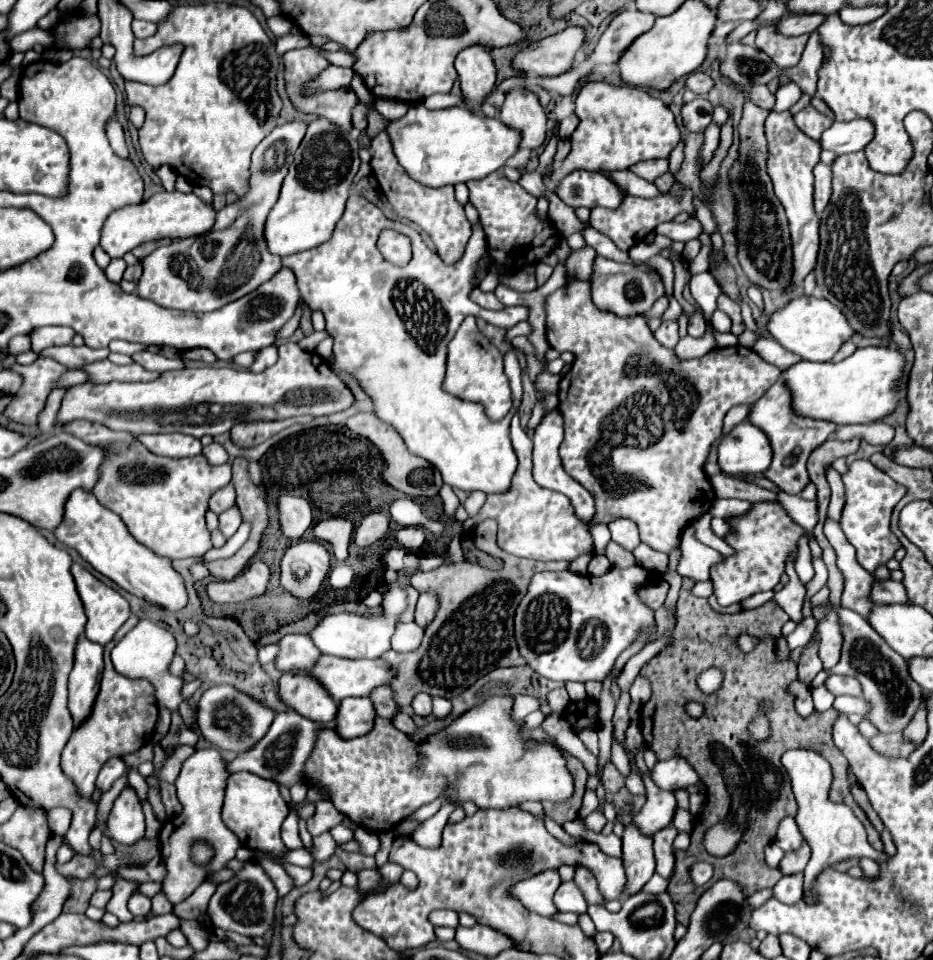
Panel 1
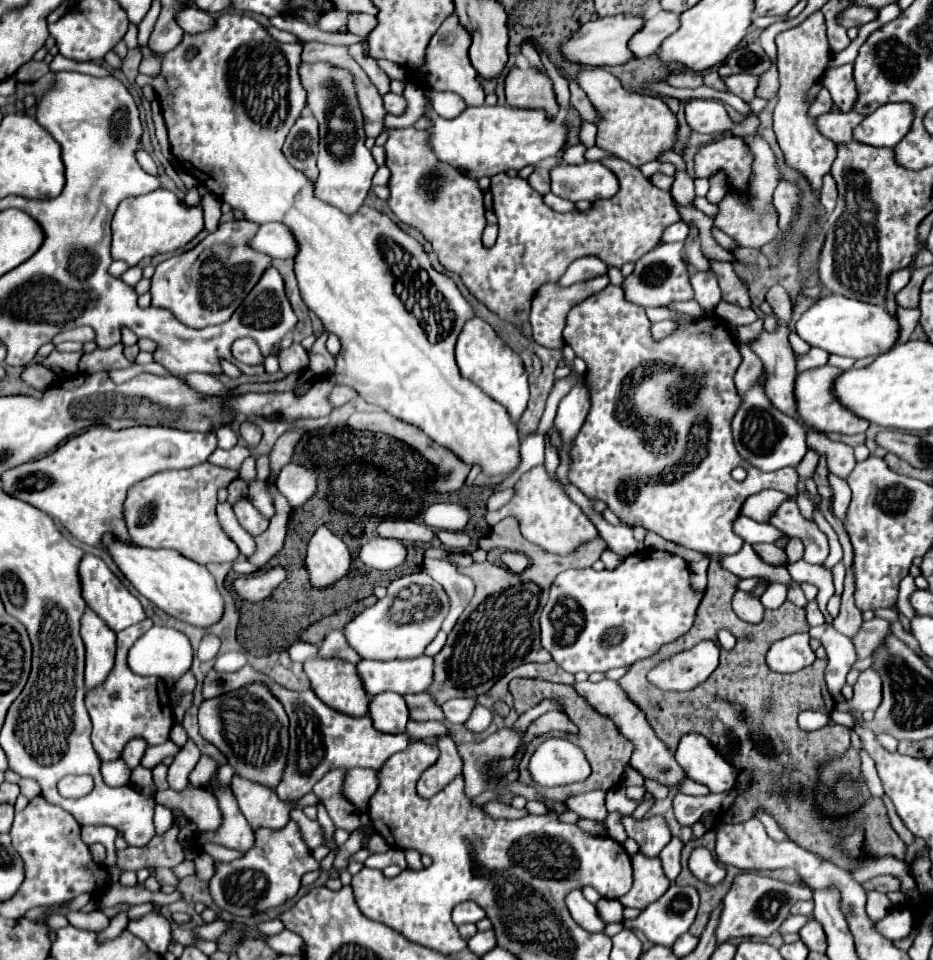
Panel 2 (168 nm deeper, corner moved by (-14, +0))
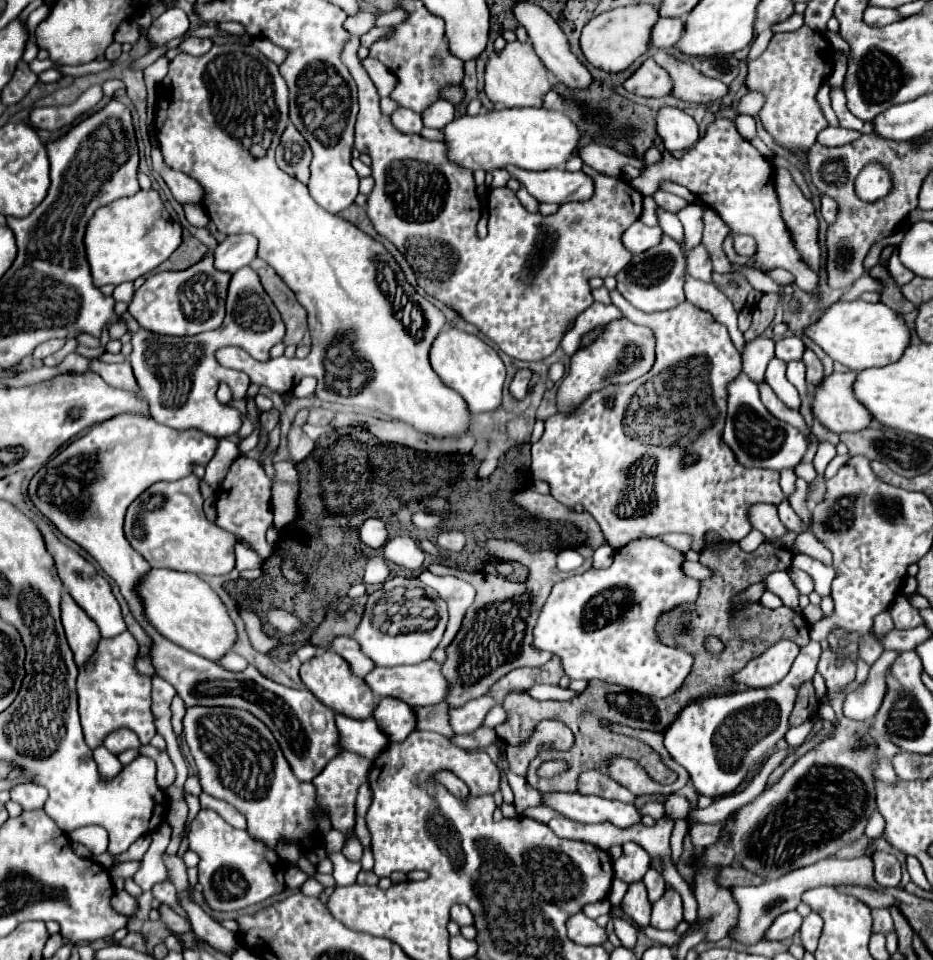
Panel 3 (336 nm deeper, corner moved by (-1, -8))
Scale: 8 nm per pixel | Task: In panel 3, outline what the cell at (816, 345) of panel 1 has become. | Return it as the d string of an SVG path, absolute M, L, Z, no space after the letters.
M861 299L833 303L819 321L805 329L805 335L809 335L833 361L839 361L853 371L885 367L899 361L911 341L911 329L899 313L881 301L867 303Z

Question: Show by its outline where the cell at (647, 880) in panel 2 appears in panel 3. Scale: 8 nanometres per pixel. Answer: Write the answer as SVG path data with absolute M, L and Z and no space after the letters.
M641 881L629 885L629 891L627 891L621 907L623 907L623 913L629 915L633 919L633 923L637 923L639 927L649 925L649 921L651 921L651 903L647 899L647 889Z

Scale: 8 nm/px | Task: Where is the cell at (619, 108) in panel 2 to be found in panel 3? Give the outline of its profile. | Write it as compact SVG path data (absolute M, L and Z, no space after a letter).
M517 1L513 5L513 15L515 19L527 29L527 35L535 47L535 53L539 55L539 59L543 61L543 65L555 73L567 87L587 87L591 83L591 75L585 69L585 65L577 59L575 53L571 53L569 49L569 41L565 37L565 33L561 33L561 27L557 25L557 21L539 5L531 3L531 1Z

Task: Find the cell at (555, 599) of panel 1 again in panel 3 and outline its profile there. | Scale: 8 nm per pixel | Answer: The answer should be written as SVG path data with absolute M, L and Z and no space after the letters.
M637 539L615 551L615 561L611 567L589 569L583 575L559 581L535 625L535 647L557 655L569 679L601 679L649 699L669 697L683 685L694 658L681 649L661 645L655 635L655 623L663 611L681 603L693 603L699 595L701 581L685 575L681 567L683 563L685 553L663 543L661 539Z

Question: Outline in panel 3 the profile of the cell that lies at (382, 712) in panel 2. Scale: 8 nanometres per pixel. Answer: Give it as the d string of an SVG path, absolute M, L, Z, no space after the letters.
M385 697L379 701L375 709L375 719L379 729L391 739L391 741L405 741L411 731L415 731L417 725L417 715L411 705L407 705L401 699L395 697Z

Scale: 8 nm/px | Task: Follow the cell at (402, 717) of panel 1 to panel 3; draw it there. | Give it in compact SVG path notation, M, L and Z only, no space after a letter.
M441 771L441 773L437 773L437 781L441 781L457 799L465 801L465 799L469 797L467 785L465 785L459 777L455 777L451 771Z

